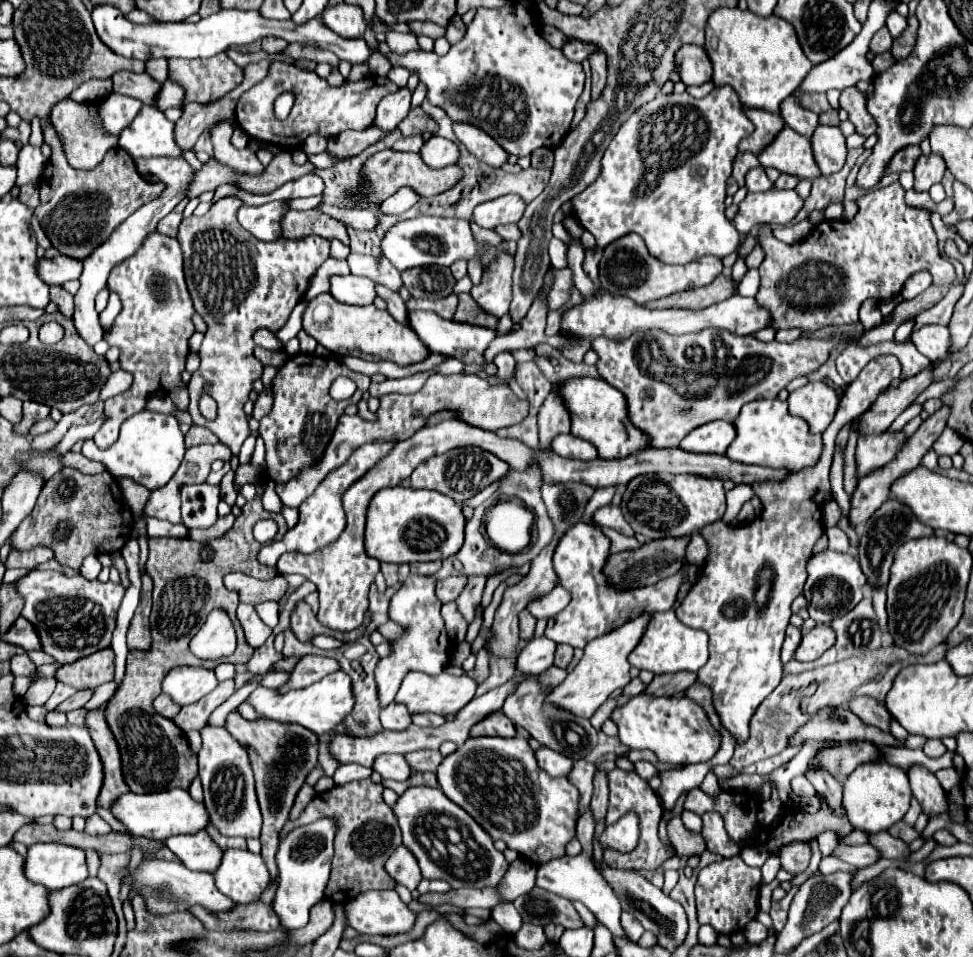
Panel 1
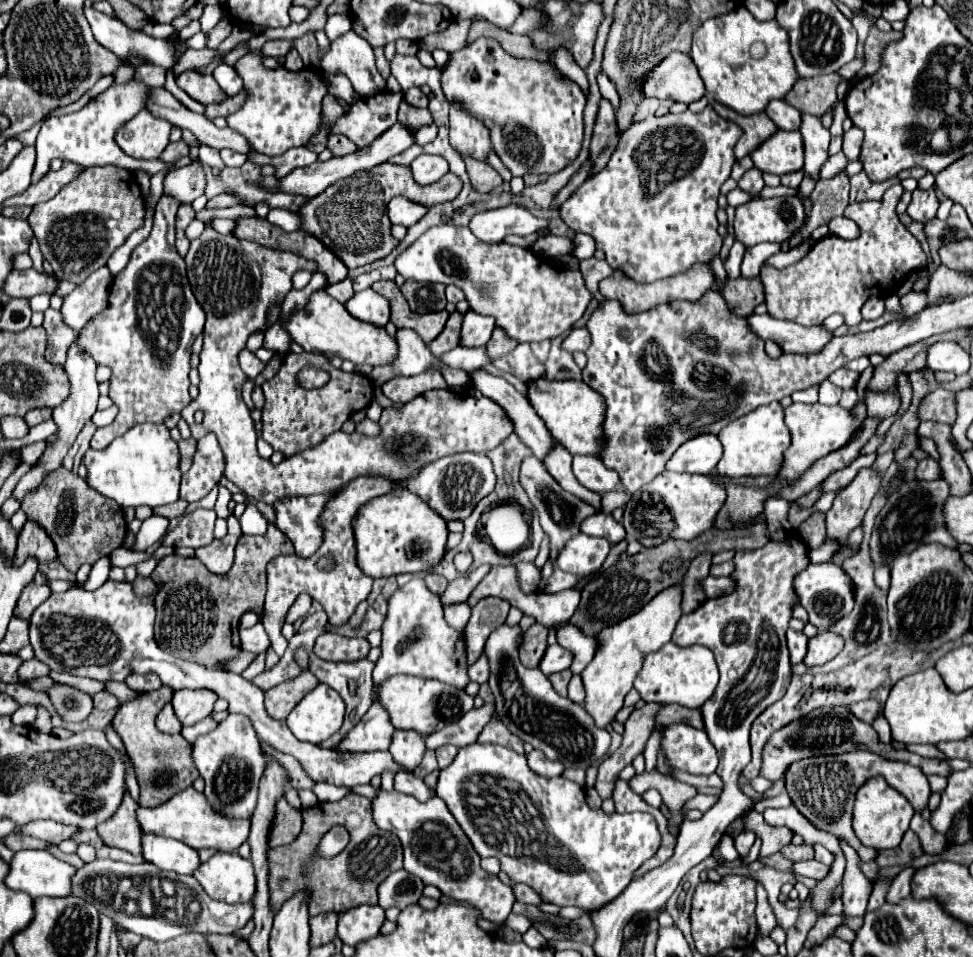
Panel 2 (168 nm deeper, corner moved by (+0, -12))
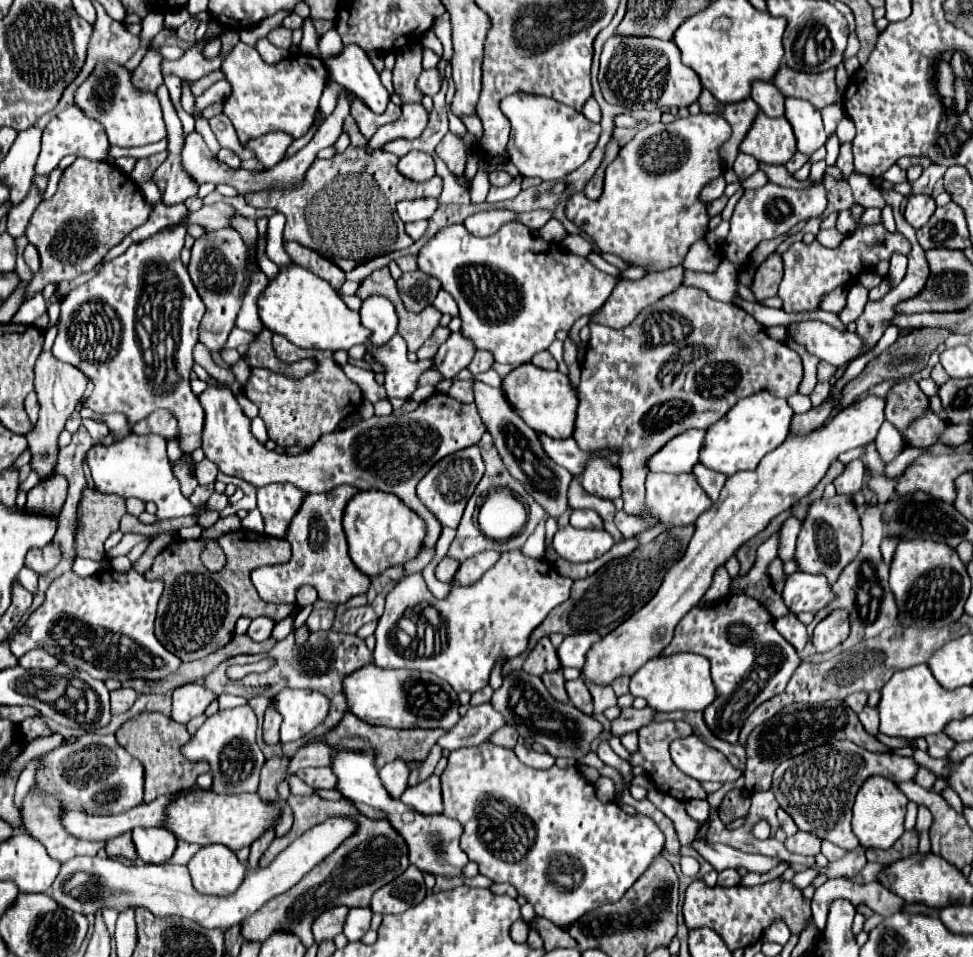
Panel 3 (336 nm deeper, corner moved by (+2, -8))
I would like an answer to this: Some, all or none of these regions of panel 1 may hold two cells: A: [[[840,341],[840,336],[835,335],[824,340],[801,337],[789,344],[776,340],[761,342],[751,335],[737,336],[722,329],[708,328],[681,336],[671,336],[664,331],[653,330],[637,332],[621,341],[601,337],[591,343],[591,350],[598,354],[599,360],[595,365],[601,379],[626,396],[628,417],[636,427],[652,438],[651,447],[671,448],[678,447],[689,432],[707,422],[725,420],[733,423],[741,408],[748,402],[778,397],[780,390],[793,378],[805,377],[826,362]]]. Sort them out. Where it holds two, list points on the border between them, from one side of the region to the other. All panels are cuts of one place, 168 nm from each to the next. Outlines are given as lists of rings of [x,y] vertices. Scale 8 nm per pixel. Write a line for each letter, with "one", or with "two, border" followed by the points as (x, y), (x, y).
A: one

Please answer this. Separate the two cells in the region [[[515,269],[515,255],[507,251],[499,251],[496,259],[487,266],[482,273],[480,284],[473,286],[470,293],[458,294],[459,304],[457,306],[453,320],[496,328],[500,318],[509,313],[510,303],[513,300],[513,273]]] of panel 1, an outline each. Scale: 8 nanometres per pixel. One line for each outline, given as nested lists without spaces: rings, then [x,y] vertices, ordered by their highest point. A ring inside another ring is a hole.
[[[501,250],[483,271],[480,284],[470,290],[470,296],[487,314],[493,314],[500,319],[509,313],[513,300],[514,269],[515,255]]]
[[[470,293],[458,294],[459,304],[457,306],[453,320],[474,324],[476,326],[485,326],[487,328],[496,328],[500,322],[497,316],[487,314],[480,305],[473,300]]]

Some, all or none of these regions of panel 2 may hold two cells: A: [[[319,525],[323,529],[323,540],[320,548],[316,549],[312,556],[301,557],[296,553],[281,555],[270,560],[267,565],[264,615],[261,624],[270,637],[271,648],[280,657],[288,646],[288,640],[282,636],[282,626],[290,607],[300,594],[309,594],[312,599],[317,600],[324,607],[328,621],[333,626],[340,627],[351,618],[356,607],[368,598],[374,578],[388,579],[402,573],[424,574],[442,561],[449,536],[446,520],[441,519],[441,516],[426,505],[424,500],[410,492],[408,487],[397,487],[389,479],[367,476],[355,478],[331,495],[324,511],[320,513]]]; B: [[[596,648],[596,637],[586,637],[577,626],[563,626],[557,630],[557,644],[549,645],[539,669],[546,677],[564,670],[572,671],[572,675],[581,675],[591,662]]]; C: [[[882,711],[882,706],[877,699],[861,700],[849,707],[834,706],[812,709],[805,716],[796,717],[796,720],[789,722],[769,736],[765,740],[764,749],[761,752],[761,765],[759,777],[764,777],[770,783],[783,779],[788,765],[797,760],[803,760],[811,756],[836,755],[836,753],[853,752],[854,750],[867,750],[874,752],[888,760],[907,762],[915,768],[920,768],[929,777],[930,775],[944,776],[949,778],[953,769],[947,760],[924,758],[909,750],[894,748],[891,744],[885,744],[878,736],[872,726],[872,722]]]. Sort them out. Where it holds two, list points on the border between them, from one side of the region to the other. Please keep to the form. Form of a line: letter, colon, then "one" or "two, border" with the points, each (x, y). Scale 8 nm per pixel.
A: two, border (394, 486), (386, 493), (364, 503), (351, 520), (356, 563), (373, 578)
B: two, border (557, 643), (572, 652), (569, 669)
C: two, border (849, 707), (859, 719), (871, 725)

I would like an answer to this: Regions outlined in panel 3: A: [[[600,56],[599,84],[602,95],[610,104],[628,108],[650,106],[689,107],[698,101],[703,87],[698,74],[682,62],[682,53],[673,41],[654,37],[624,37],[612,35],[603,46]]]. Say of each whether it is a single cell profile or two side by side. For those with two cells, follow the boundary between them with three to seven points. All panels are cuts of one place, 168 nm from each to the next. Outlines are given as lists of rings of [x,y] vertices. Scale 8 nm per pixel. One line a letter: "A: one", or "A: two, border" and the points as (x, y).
A: one

